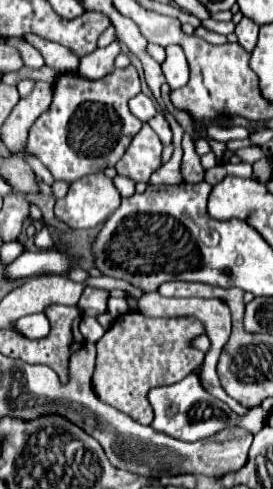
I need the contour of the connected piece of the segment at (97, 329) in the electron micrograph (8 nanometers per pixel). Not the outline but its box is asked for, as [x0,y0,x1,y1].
[80,317,104,343]

